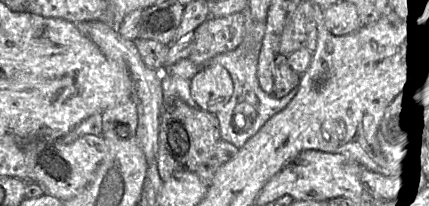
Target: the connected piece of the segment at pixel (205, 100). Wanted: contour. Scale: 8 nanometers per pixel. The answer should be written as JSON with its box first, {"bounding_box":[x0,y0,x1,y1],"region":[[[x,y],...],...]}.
{"bounding_box":[190,63,234,114],"region":[[[209,63],[191,79],[190,90],[199,109],[216,114],[230,100],[234,84],[226,68]]]}

